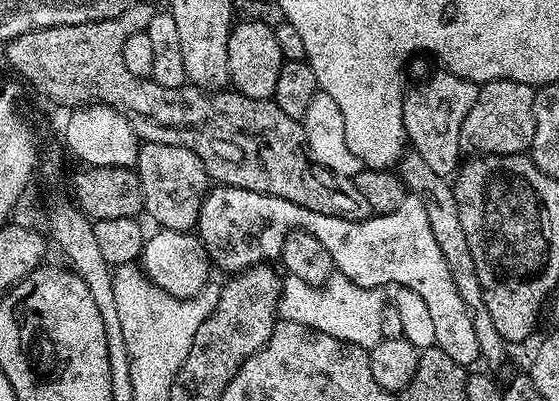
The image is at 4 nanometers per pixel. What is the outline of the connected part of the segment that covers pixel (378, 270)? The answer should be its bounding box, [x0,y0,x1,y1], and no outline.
[196,185,480,367]

